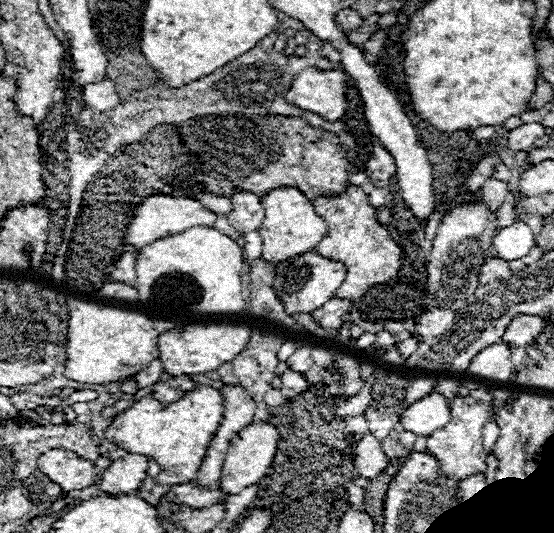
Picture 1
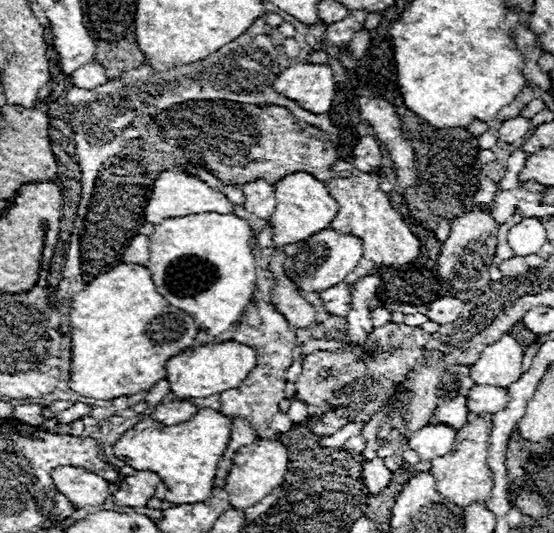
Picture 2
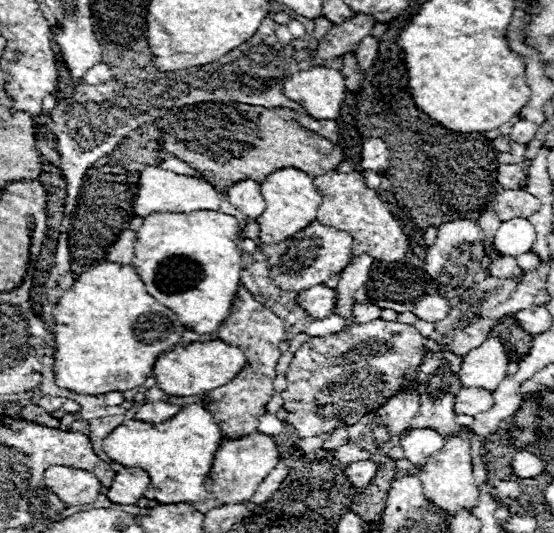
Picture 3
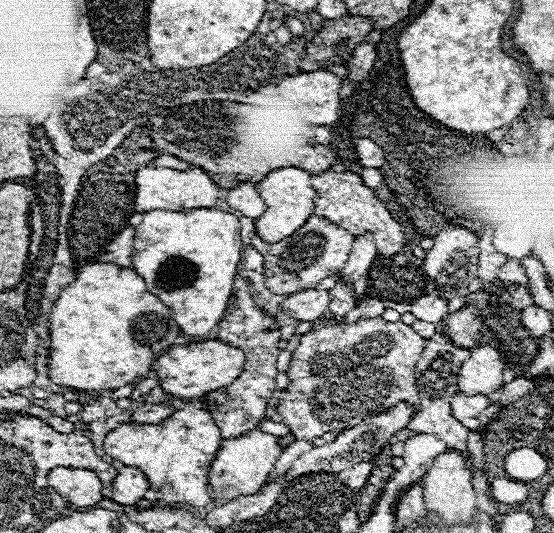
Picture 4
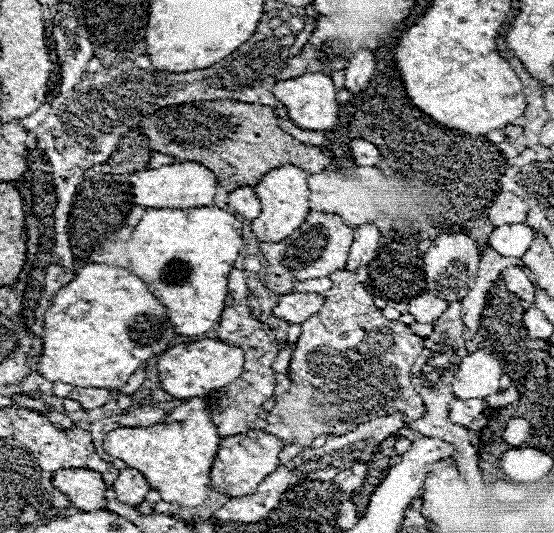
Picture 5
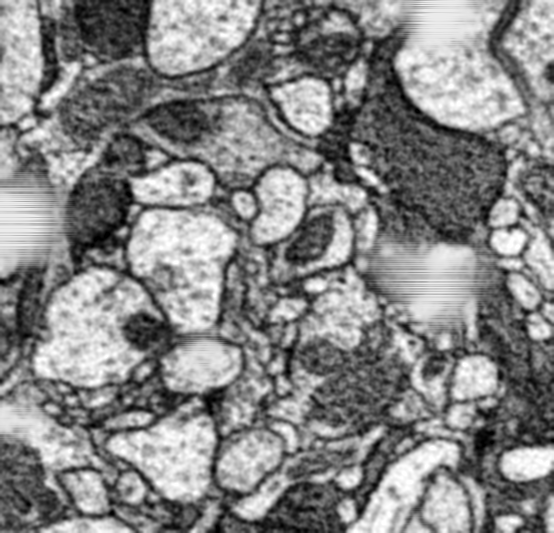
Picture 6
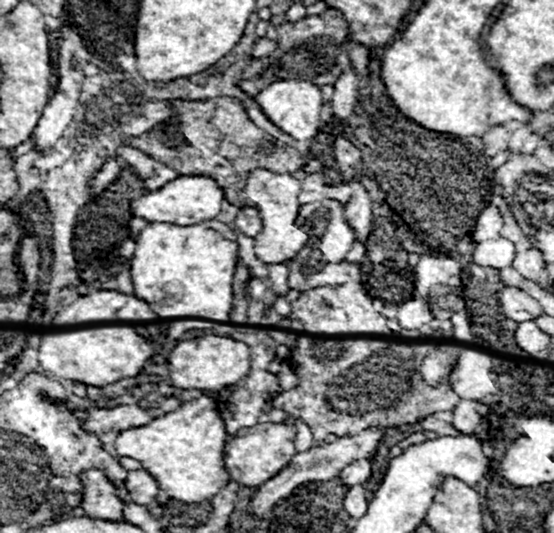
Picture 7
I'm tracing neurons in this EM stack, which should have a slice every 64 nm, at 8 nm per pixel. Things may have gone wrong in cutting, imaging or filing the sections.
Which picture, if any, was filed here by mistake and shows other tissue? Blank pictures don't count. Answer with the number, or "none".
none

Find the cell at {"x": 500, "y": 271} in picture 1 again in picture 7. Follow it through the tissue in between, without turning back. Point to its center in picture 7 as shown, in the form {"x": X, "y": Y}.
{"x": 518, "y": 306}

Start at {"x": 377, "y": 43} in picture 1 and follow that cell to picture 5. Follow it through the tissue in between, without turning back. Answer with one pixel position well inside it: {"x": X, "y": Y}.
{"x": 359, "y": 72}

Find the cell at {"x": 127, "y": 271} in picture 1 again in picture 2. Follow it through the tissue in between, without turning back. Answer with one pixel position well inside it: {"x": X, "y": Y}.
{"x": 137, "y": 253}

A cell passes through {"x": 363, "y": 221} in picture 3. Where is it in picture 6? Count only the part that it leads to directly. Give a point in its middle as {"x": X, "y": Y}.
{"x": 324, "y": 189}

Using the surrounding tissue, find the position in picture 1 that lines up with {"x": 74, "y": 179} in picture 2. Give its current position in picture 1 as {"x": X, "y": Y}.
{"x": 58, "y": 201}

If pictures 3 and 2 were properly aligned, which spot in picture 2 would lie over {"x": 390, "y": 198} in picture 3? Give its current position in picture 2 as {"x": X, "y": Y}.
{"x": 401, "y": 200}

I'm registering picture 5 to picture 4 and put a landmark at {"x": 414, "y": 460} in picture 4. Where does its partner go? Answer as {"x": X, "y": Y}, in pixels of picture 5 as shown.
{"x": 414, "y": 460}

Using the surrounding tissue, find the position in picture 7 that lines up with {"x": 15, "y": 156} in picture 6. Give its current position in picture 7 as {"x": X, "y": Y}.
{"x": 22, "y": 175}

